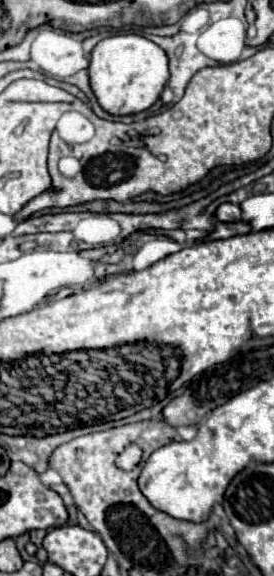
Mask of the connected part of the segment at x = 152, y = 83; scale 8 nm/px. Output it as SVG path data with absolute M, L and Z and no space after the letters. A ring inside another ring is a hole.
M118 34L100 40L90 54L88 74L98 104L112 116L128 116L148 110L160 98L170 78L166 52L138 34Z

